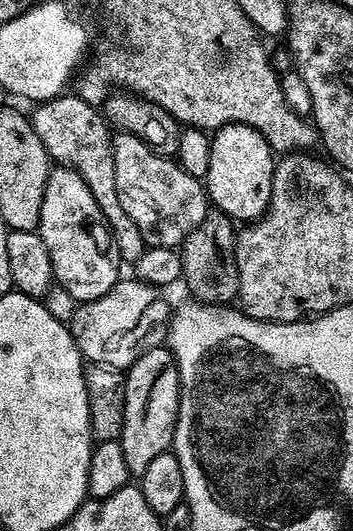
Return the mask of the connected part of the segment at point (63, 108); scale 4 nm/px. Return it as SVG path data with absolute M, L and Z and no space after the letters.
M63 93L55 99L39 102L32 111L32 122L44 149L55 164L73 167L84 177L88 189L92 189L92 197L96 197L96 205L100 205L100 213L104 213L106 226L114 236L114 247L123 264L134 265L147 249L144 237L140 237L140 229L128 213L124 213L124 205L120 205L120 193L116 189L116 161L114 160L114 140L112 127L105 114L99 108L88 105L76 93Z

